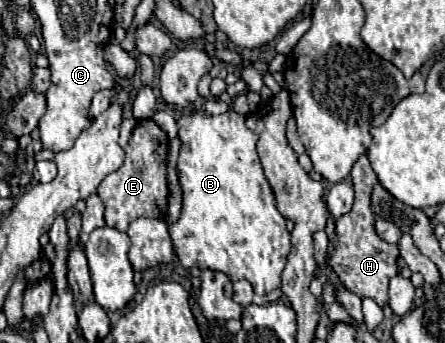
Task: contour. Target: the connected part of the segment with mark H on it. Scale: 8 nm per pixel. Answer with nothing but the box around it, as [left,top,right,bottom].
[329,154,399,306]

